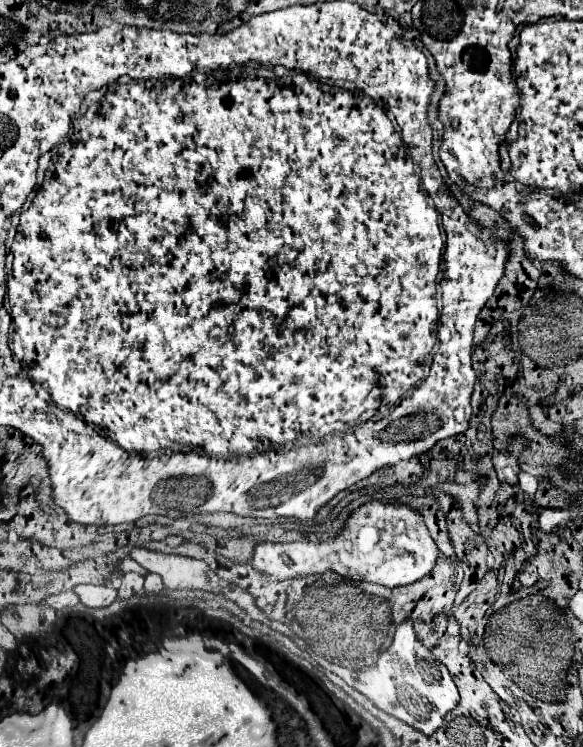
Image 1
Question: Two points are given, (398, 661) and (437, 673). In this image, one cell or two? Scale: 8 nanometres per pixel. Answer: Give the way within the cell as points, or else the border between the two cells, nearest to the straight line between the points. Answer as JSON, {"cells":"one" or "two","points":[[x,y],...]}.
{"cells":"one","points":[[431,670]]}

